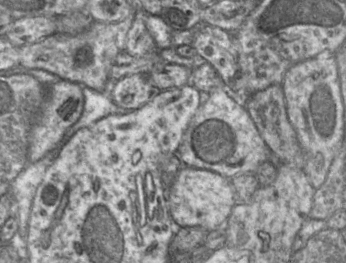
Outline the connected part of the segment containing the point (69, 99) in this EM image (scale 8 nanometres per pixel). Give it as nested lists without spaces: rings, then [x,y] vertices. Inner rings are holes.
[[[59,80],[46,87],[46,100],[30,133],[28,163],[37,162],[50,151],[55,150],[62,142],[67,130],[78,121],[83,111],[84,95],[82,86],[78,83]]]

